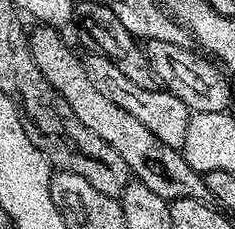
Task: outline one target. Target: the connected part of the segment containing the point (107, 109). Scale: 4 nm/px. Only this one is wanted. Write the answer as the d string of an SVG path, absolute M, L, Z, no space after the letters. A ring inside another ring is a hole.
M38 27L35 33L29 34L28 40L32 59L40 69L40 75L54 88L55 94L64 102L68 113L70 108L69 116L74 116L92 136L99 137L130 168L129 176L148 187L152 195L160 195L167 203L181 197L201 198L206 193L202 173L191 167L177 148L156 139L156 135L152 135L148 127L140 123L140 119L128 115L128 111L116 107L116 103L100 95L95 80L92 77L90 79L78 66L77 59L66 50L66 45L58 33L61 32L54 27Z

